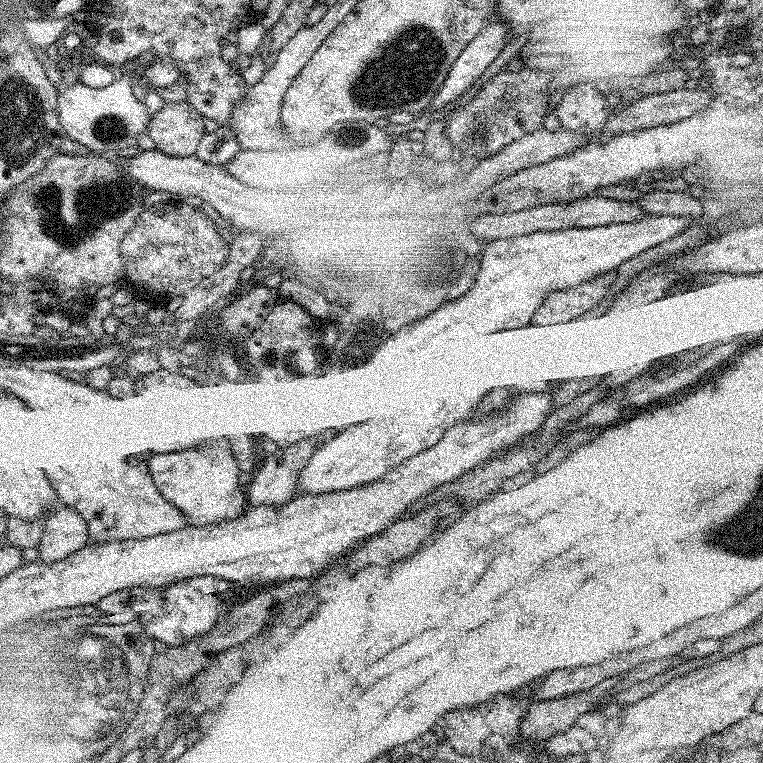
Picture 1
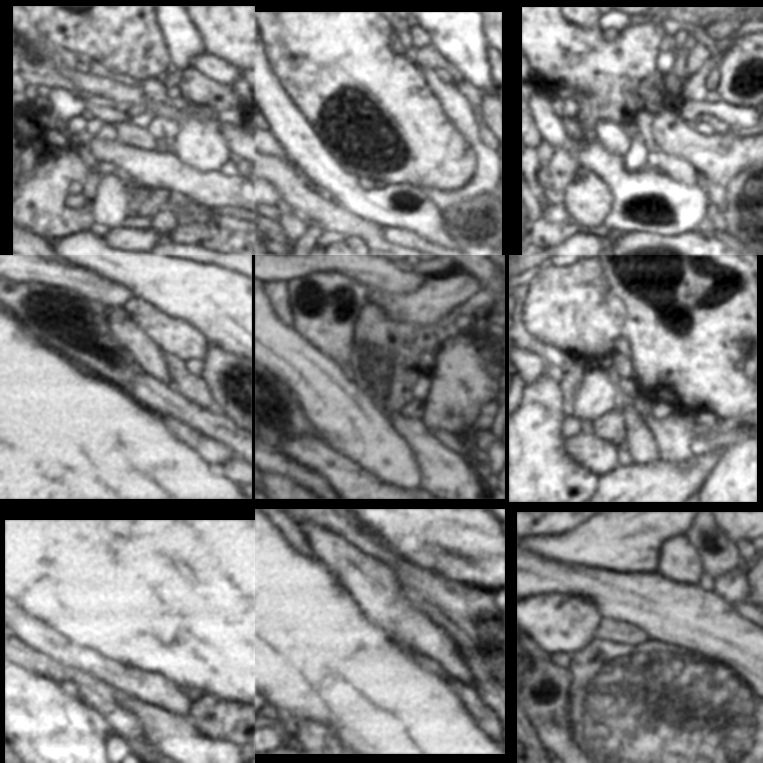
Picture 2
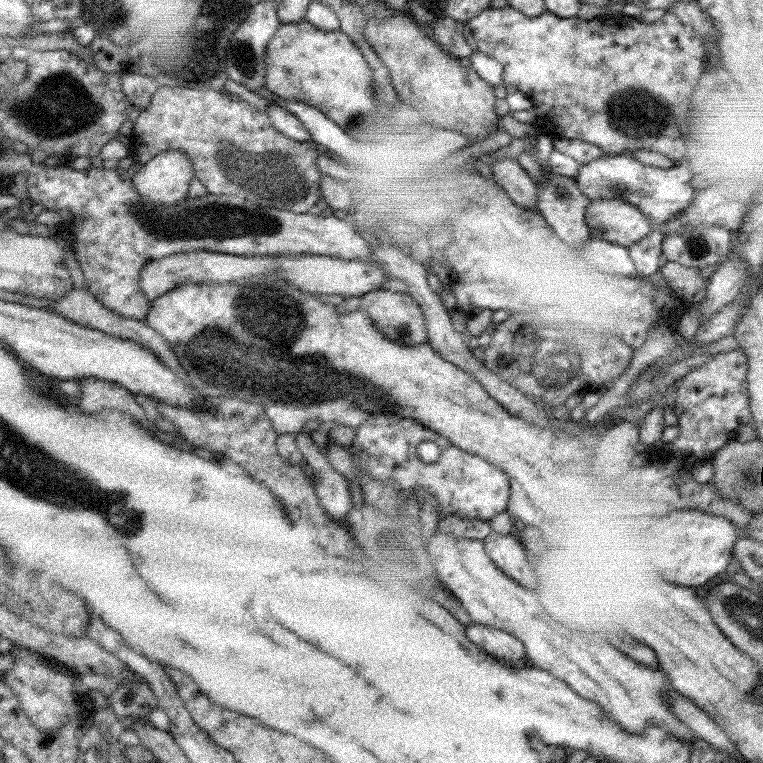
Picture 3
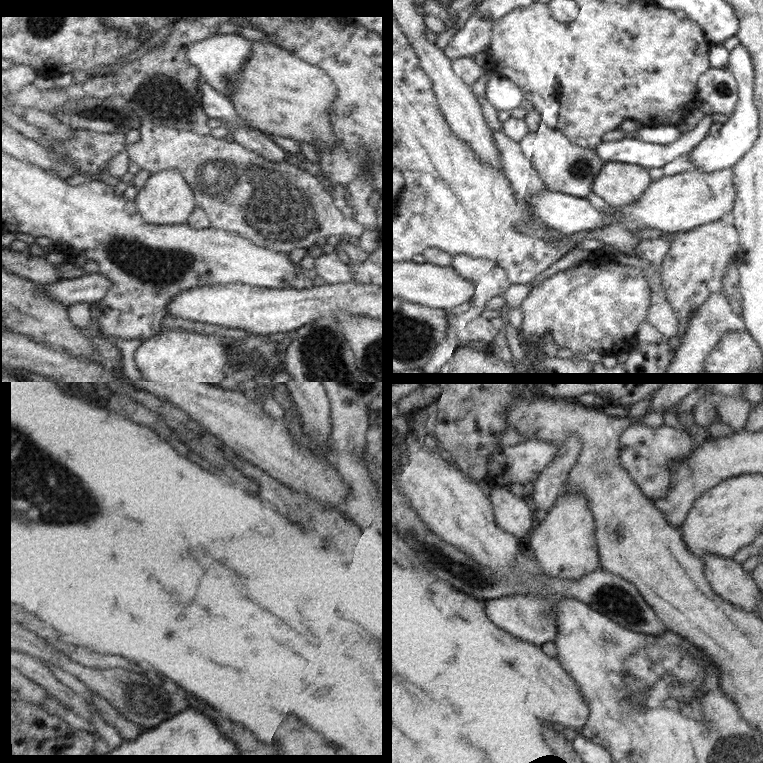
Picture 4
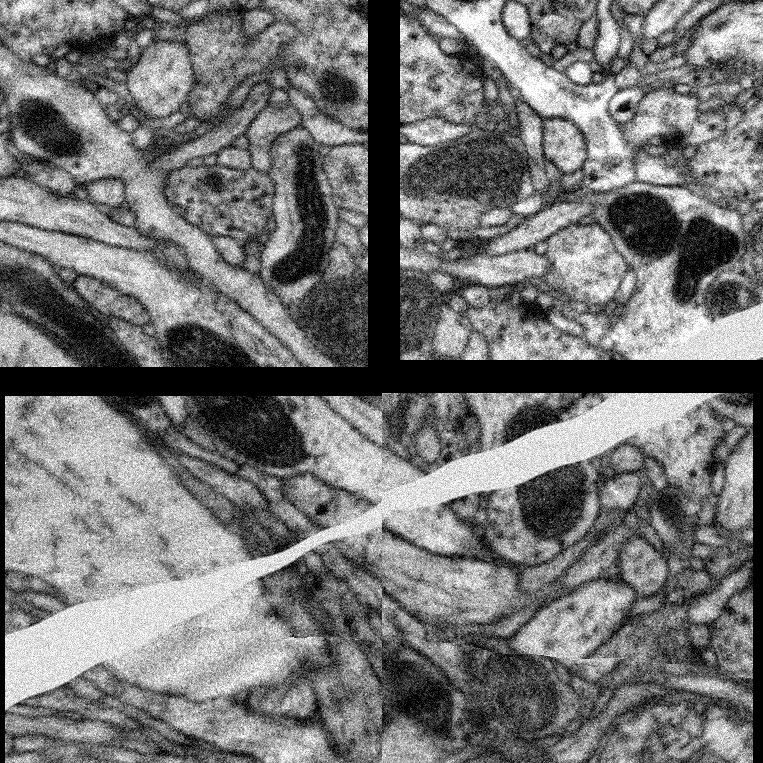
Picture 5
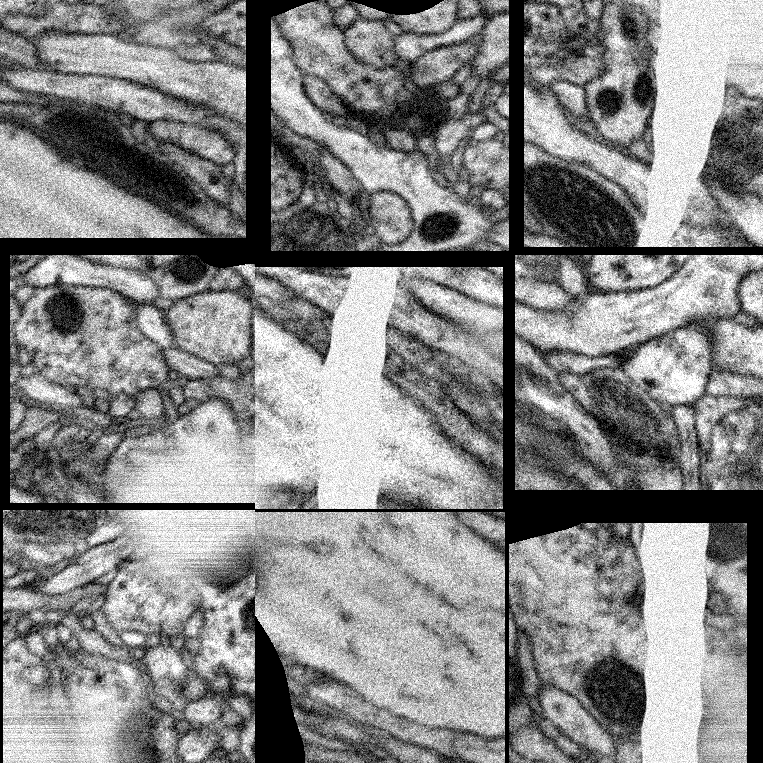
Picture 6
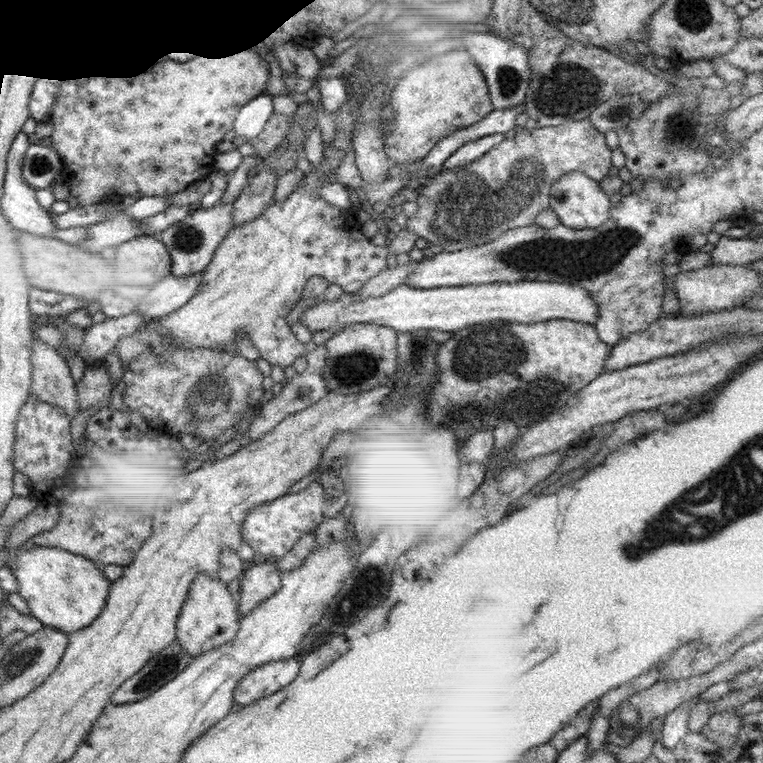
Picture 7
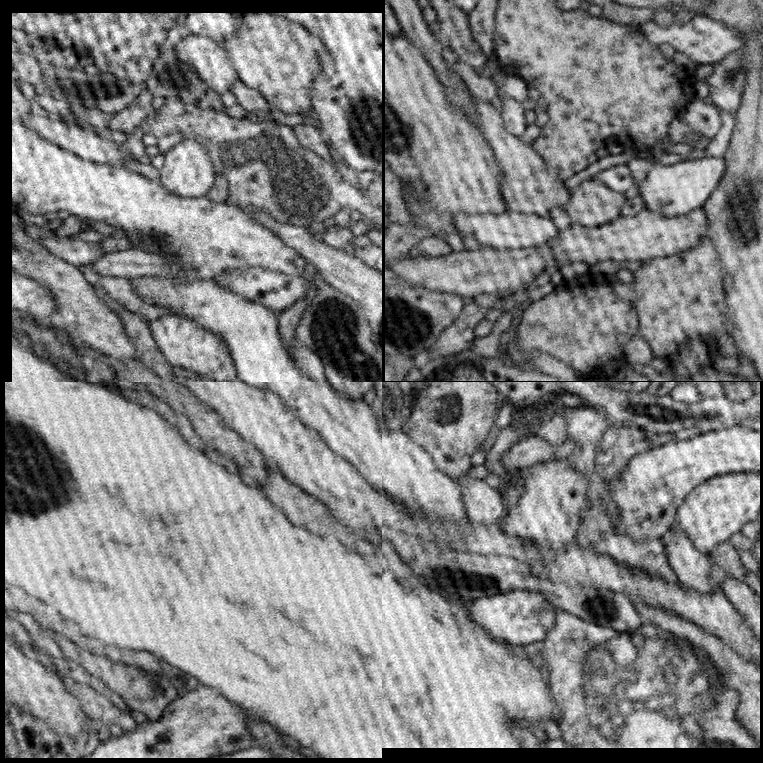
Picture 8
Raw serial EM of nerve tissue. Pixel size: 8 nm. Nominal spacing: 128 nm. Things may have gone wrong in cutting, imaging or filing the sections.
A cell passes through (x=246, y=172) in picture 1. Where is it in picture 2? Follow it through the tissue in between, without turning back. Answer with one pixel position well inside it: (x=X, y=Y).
(x=404, y=206)

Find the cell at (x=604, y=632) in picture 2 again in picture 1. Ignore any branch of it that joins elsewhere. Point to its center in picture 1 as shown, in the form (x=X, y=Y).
(x=137, y=601)

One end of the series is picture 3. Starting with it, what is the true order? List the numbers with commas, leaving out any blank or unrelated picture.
3, 7, 4, 8, 1, 2, 6, 5

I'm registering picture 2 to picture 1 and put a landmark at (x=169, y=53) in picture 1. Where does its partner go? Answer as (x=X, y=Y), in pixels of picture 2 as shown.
(x=613, y=128)

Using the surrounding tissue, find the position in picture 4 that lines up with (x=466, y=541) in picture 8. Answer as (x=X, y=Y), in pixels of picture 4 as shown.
(x=486, y=540)

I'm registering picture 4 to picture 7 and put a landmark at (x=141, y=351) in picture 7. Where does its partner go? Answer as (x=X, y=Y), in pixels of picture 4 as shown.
(x=631, y=277)

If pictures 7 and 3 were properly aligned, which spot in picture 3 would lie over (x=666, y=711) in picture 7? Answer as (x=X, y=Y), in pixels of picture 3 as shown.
(x=100, y=683)

